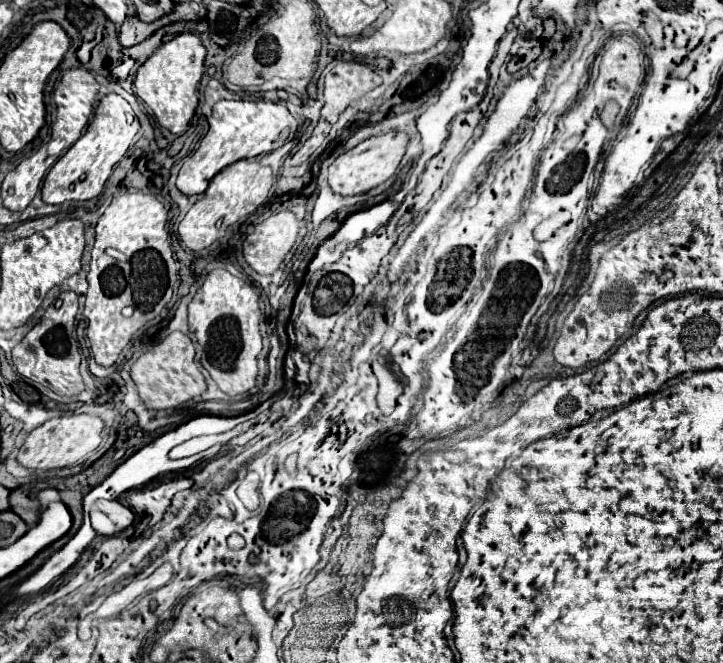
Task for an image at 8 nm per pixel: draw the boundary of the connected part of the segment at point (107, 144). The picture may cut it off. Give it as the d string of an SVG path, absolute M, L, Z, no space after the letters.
M105 94L99 100L93 120L89 122L85 134L49 168L41 186L43 202L63 204L65 200L89 200L99 196L105 180L113 172L113 166L131 148L137 130L139 130L139 122L129 102L119 94Z

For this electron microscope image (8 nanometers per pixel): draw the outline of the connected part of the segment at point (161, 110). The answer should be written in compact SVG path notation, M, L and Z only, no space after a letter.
M191 32L177 34L171 42L165 42L147 58L135 72L133 78L133 92L135 96L145 102L151 110L155 120L171 130L173 134L183 134L195 114L199 96L197 96L197 84L205 72L203 66L205 60L205 48L201 44L201 38Z

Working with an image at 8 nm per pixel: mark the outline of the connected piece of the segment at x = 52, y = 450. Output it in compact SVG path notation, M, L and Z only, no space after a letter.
M67 414L61 418L47 420L45 424L29 432L25 444L19 448L17 460L25 468L37 468L37 470L53 470L79 464L91 450L95 450L101 444L101 430L103 430L103 420L91 414Z

